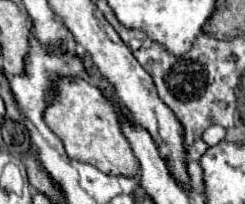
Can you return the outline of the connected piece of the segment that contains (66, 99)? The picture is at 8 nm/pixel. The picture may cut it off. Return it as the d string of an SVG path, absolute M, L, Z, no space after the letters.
M54 77L52 89L54 99L44 109L44 121L62 139L68 157L74 161L90 163L106 175L136 175L138 161L130 149L130 143L120 131L118 107L106 101L100 89L84 77Z

